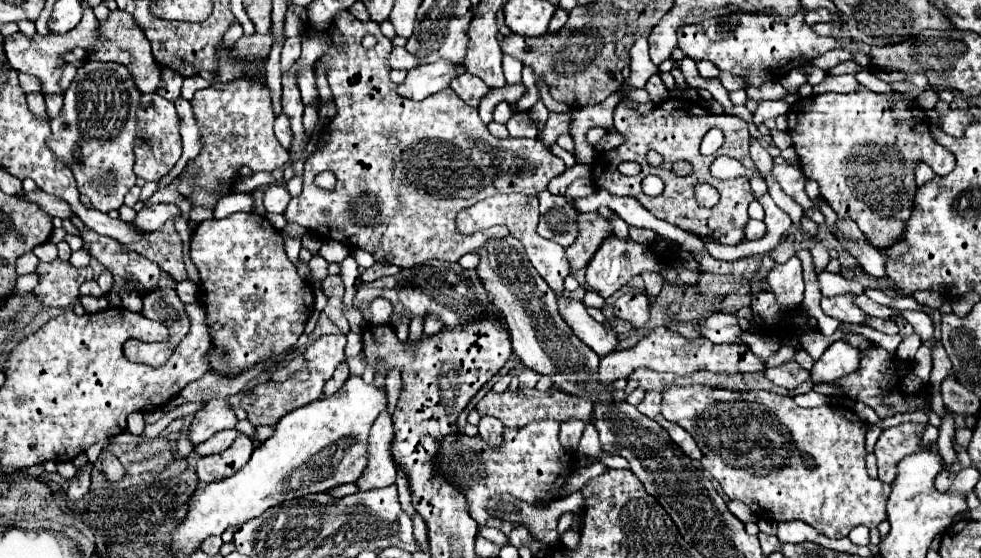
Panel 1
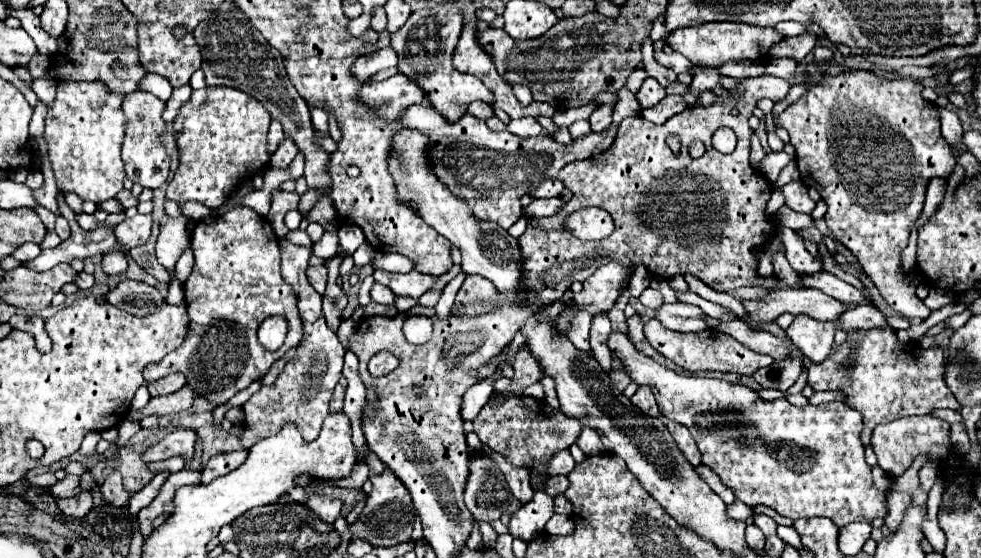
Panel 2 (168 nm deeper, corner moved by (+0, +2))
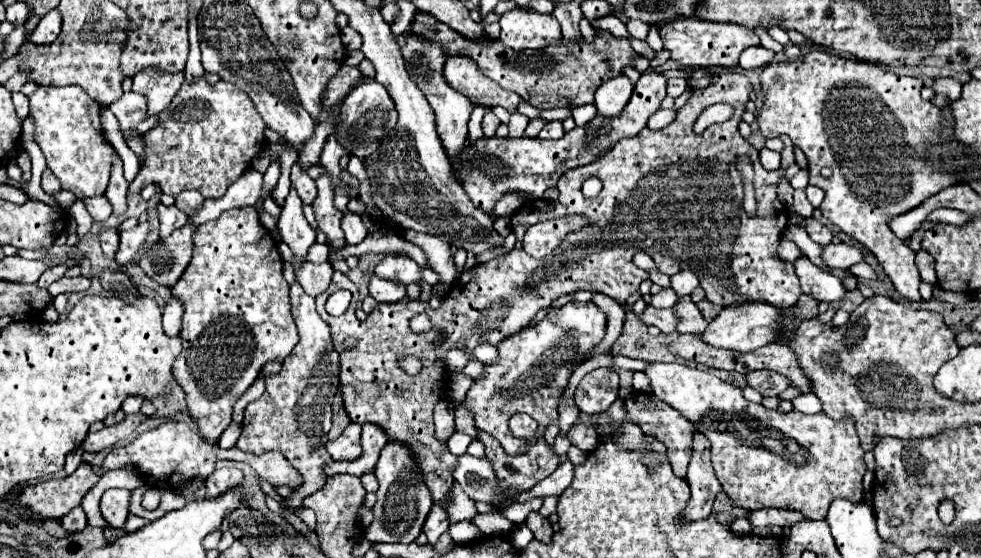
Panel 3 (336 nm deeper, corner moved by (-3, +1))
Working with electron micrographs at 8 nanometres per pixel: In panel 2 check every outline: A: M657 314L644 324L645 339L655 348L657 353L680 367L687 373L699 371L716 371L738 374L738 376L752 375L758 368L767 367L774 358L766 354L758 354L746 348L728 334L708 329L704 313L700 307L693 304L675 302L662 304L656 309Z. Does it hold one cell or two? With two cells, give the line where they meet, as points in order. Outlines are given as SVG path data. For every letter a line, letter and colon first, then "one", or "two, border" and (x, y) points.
A: two, border (654, 318), (665, 327), (674, 331), (690, 332), (707, 329)

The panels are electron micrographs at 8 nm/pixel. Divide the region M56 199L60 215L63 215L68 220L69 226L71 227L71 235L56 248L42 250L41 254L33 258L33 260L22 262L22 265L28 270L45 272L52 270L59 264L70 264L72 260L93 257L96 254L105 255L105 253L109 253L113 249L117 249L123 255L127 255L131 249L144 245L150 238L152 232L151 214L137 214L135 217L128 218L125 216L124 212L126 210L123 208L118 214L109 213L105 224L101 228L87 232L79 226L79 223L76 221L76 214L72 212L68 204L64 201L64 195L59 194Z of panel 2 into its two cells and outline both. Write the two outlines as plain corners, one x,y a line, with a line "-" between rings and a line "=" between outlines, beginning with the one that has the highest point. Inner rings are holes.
59,194
56,199
60,215
63,215
63,217
68,220
69,226
71,227
71,235
66,240
64,240
64,242
61,242
61,244
59,244
59,246
56,248
42,250
41,254
33,258
33,260
22,262
24,267
32,271
45,272
47,270
52,270
59,264
70,264
72,260
93,257
96,256
96,254
105,255
105,253
109,253
109,251
113,251
113,249
117,249
118,251
122,252
123,255
128,254
128,252
126,252
125,249
120,246
119,242
117,242
114,235
115,226
118,226
119,223
125,221
125,219
128,218
124,214
126,211
124,208
118,214
109,213
105,220
105,224
103,224
101,228
92,230
92,232
87,232
79,226
79,223
76,221
76,214
72,212
68,204
64,201
64,195
=
137,214
135,217
126,218
114,228
115,239
126,252
148,242
151,232
151,214

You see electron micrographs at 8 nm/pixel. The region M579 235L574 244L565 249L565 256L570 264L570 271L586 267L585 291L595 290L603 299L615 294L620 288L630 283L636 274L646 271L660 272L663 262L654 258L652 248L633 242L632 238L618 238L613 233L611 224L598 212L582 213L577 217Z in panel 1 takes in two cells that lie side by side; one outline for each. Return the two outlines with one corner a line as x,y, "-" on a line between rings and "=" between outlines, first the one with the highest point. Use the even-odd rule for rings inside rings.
598,212
582,213
577,217
579,235
574,244
565,249
565,256
570,264
570,271
587,267
597,247
613,233
611,224
=
614,233
608,234
607,238
601,242
591,261
586,267
586,282
582,286
585,291
595,290
603,299
615,294
620,288
630,283
630,279
636,274
646,271
660,272
663,262
654,258
652,248
646,245
633,242
632,238
618,238

